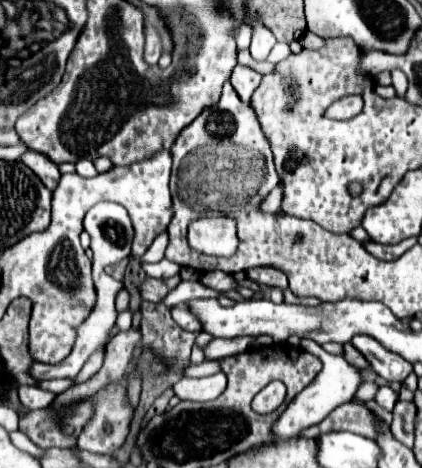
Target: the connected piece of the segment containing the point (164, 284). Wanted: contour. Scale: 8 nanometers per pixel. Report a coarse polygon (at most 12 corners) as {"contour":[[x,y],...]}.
{"contour":[[180,276],[146,278],[142,300],[162,302],[180,284]]}

